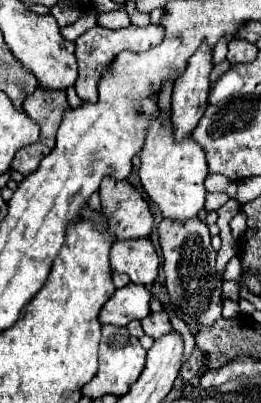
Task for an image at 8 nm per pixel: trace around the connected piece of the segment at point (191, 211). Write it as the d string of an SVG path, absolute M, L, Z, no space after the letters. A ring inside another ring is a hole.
M147 99L143 105L145 105L145 111L153 117L151 125L147 129L147 143L141 151L139 177L141 177L143 191L157 205L163 219L173 219L173 221L181 221L181 223L187 219L195 219L199 215L199 211L203 209L205 195L207 195L205 185L203 185L203 181L209 173L207 161L205 161L205 151L201 151L199 143L195 143L195 139L189 139L189 137L183 139L183 143L175 143L171 123L163 125L159 121L157 103L153 99Z

